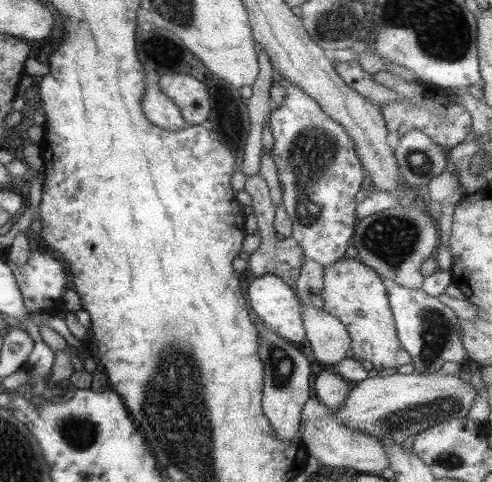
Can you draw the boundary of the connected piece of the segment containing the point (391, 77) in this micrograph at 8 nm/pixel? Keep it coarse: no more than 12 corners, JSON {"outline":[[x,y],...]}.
{"outline":[[370,77],[400,96],[378,106],[388,134],[420,130],[446,151],[472,138],[471,115],[422,83]]}

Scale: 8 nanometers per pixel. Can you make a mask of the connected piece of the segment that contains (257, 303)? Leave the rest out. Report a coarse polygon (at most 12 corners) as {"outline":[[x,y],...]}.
{"outline":[[272,274],[247,287],[251,310],[267,330],[301,344],[301,303]]}

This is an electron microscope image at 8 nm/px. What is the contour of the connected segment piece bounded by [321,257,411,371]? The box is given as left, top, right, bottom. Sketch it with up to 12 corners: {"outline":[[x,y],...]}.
{"outline":[[355,258],[323,267],[321,298],[373,371],[410,363],[386,287]]}

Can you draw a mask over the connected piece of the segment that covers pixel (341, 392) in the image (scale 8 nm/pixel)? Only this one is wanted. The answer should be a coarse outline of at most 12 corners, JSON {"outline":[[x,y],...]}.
{"outline":[[328,371],[312,384],[317,403],[329,411],[347,400],[352,384]]}

